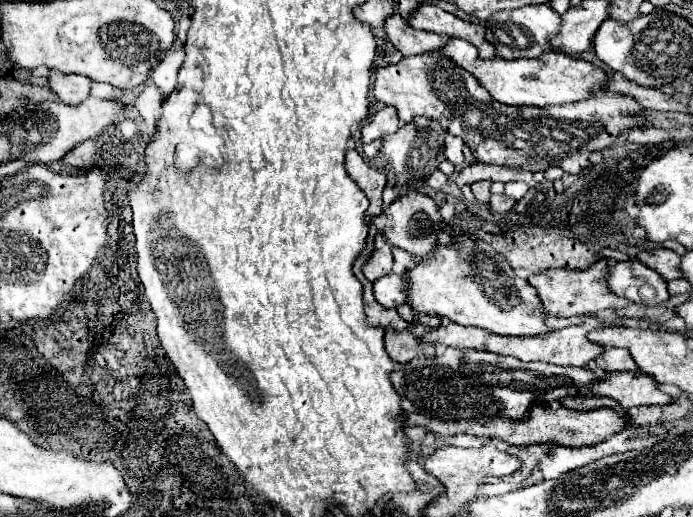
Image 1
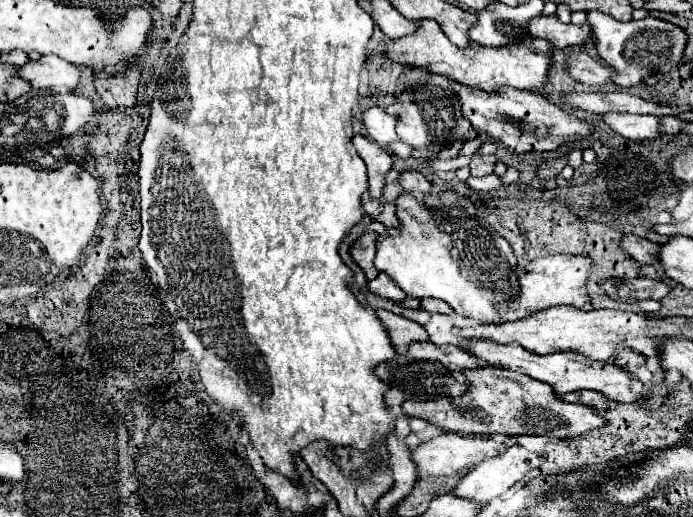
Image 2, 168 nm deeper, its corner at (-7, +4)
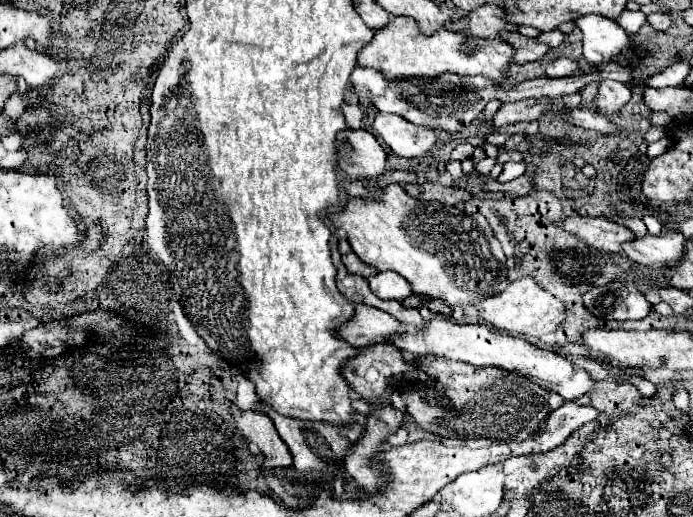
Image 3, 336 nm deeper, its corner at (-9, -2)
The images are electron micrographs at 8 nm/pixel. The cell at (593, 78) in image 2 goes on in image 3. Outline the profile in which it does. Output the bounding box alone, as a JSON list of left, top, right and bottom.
[547,58,579,78]

